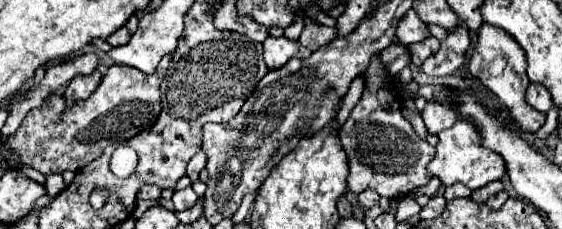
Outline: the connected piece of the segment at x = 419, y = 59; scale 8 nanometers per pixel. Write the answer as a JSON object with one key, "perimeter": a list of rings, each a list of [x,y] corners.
{"perimeter":[[[429,36],[423,42],[417,42],[417,44],[409,46],[409,50],[411,50],[411,64],[413,66],[421,66],[425,62],[425,58],[429,58],[433,52],[437,52],[437,46],[439,44],[441,42],[437,38],[431,38]]]}

